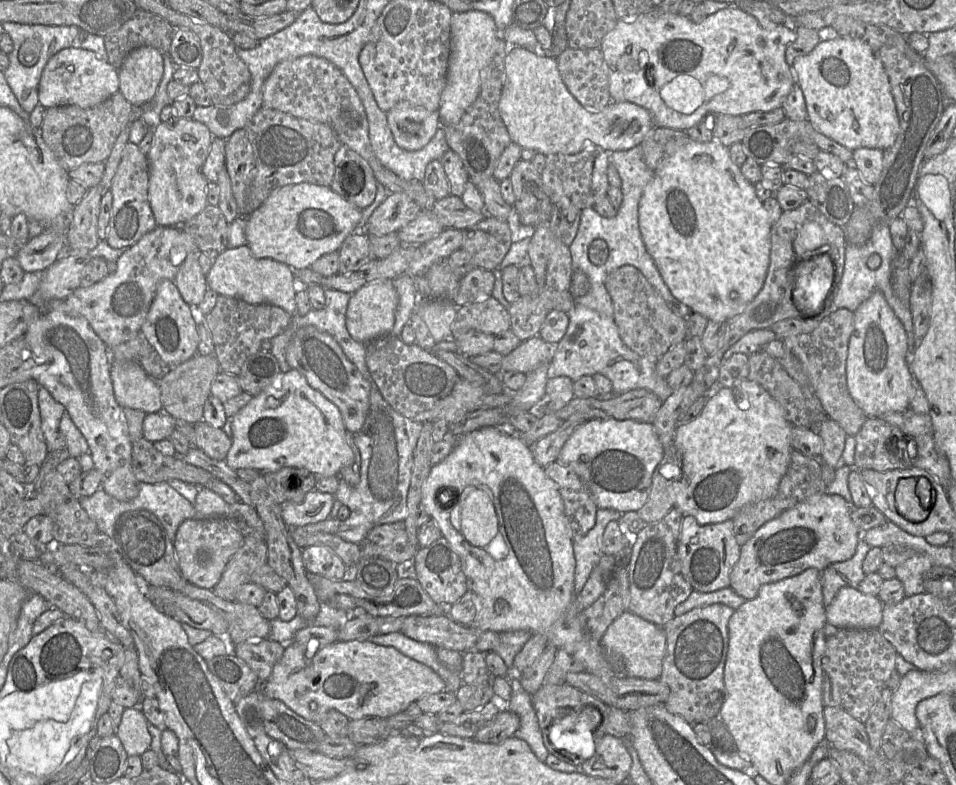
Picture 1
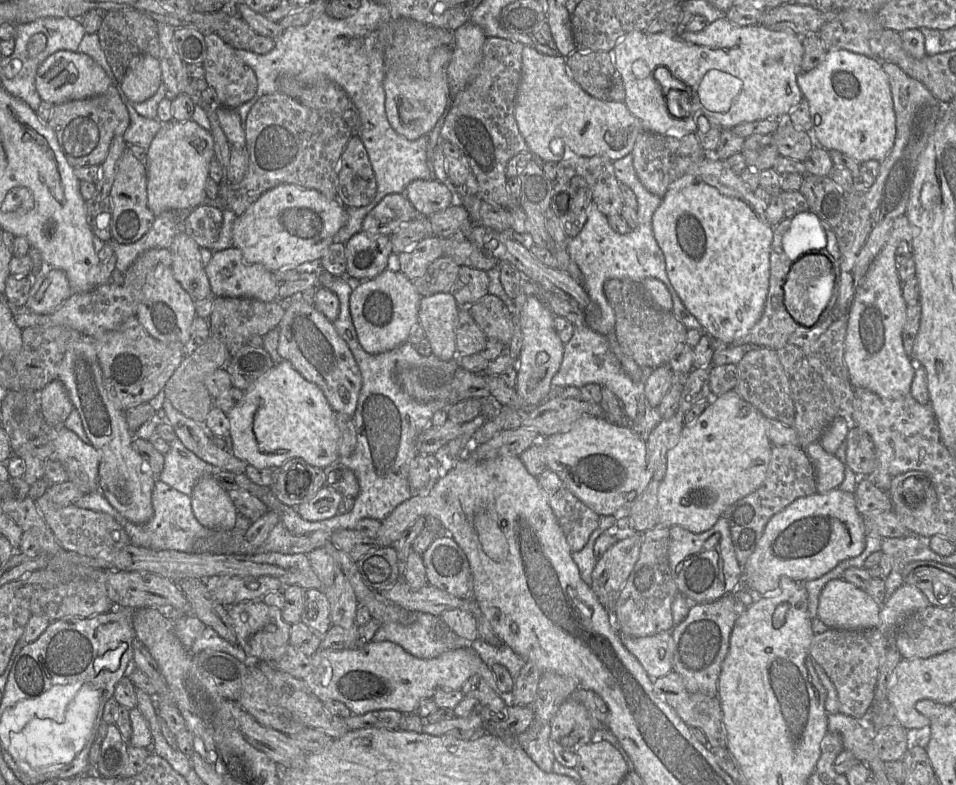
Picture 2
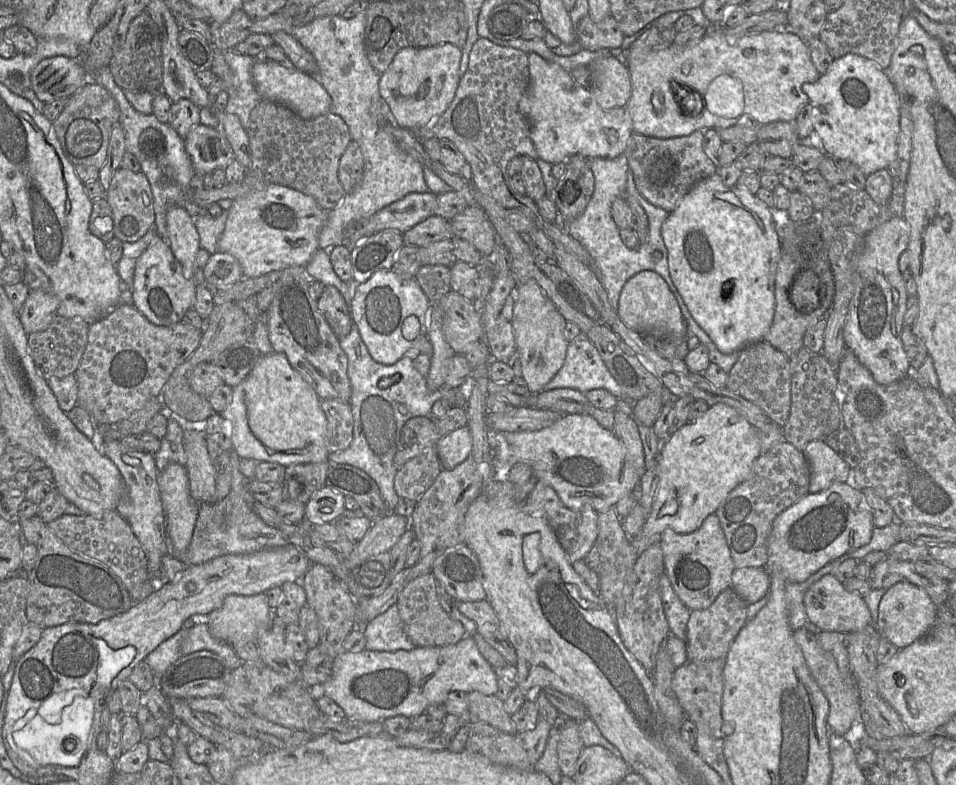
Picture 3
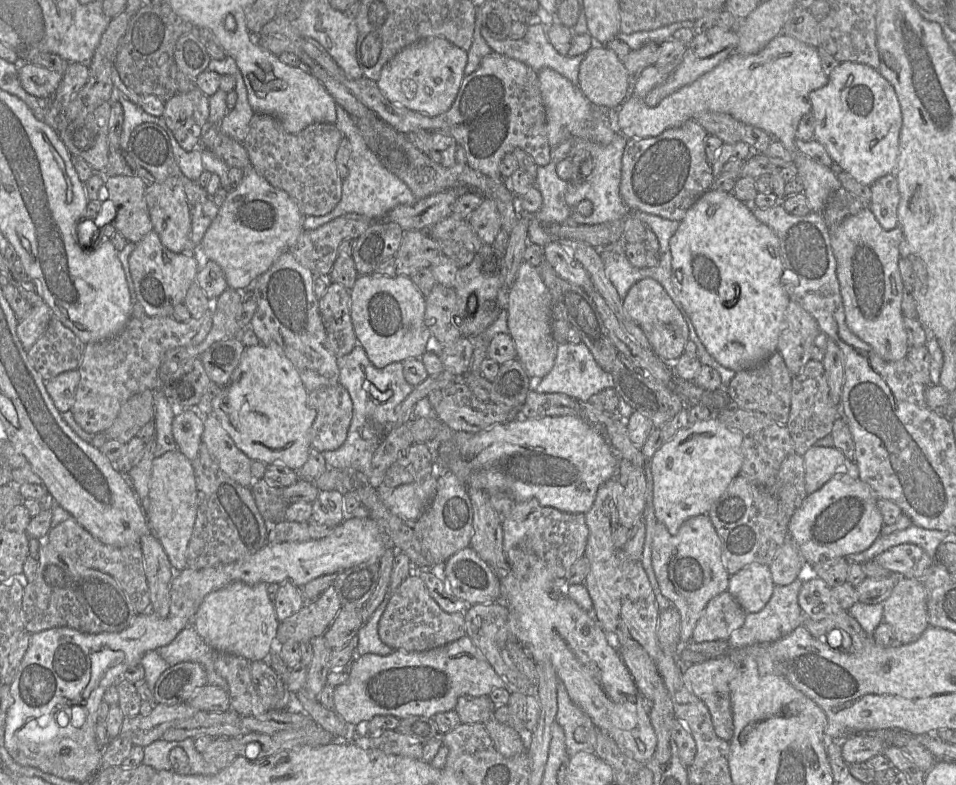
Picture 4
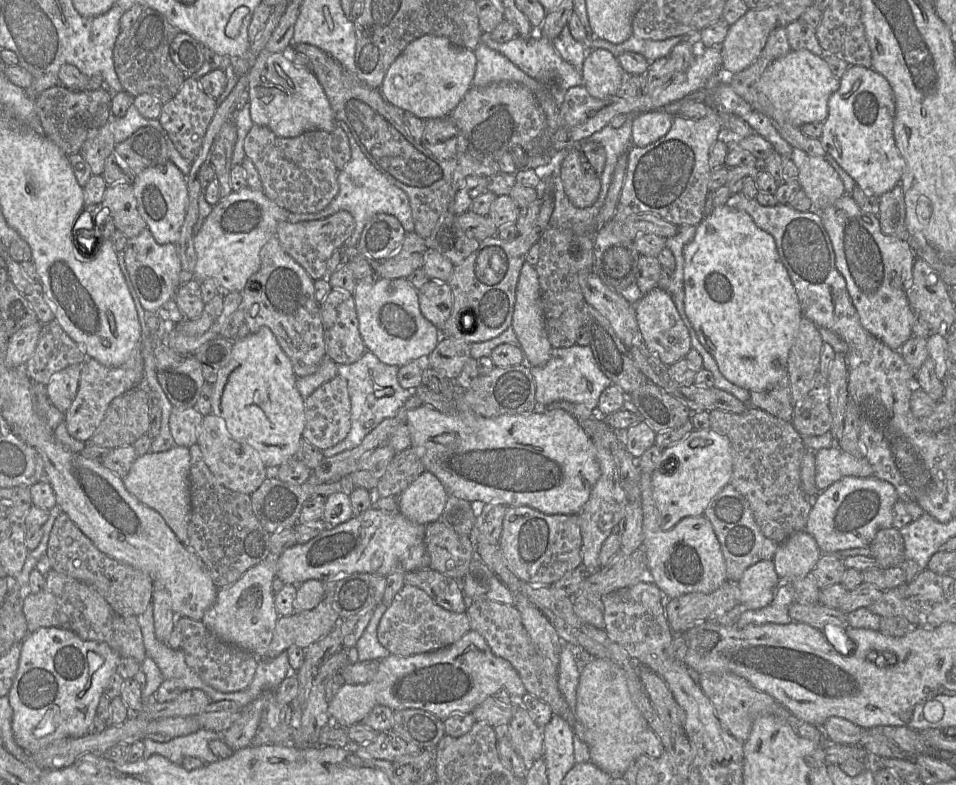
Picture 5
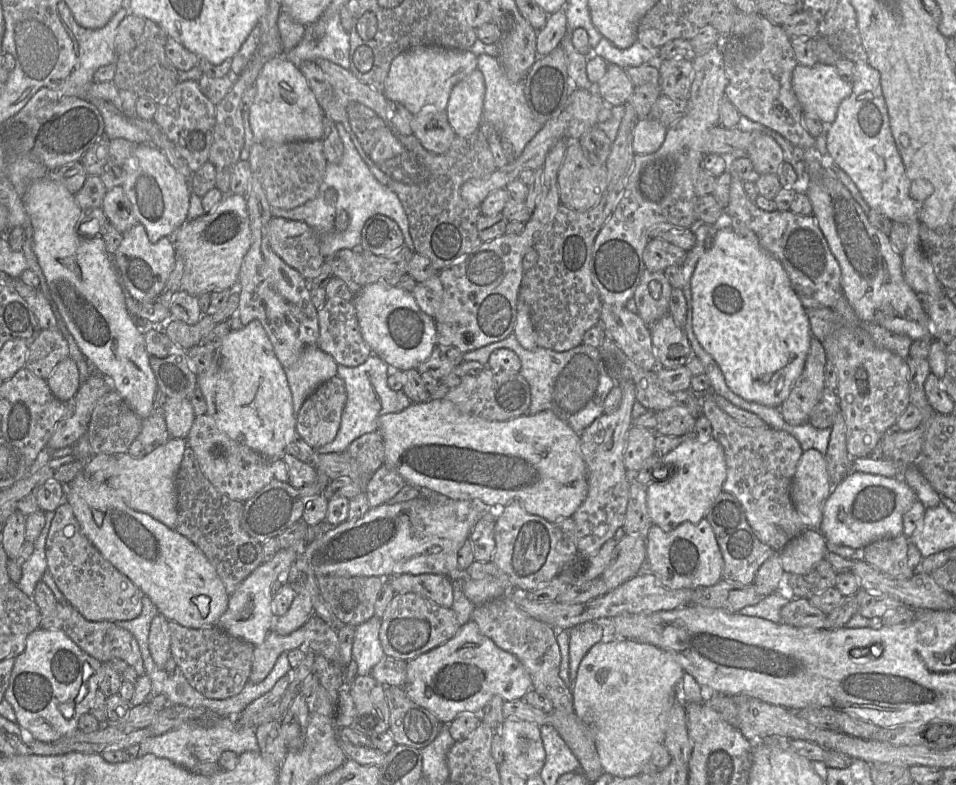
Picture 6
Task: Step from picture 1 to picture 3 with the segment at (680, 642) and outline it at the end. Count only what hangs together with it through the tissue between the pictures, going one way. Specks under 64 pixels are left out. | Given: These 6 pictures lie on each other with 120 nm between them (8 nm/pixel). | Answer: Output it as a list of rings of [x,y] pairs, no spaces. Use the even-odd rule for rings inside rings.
[[[732,588],[724,590],[707,609],[691,611],[687,626],[687,656],[689,662],[704,662],[726,658],[730,647],[747,622],[748,603]]]

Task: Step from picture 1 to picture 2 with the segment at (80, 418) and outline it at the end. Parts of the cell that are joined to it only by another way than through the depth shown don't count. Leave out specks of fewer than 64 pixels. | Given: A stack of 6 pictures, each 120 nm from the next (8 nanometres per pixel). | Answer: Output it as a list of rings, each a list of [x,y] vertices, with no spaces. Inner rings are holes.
[[[83,335],[80,340],[67,346],[58,379],[64,384],[74,408],[79,412],[91,445],[99,452],[99,490],[128,521],[139,525],[148,523],[153,517],[152,491],[156,478],[134,446],[125,411],[109,398],[93,338]]]

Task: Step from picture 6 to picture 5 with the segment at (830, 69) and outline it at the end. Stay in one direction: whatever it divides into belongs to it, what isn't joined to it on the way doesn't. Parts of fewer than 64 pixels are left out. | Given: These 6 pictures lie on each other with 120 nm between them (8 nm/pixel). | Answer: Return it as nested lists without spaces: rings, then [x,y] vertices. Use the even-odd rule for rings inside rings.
[[[807,49],[790,50],[773,61],[758,81],[758,91],[765,95],[772,107],[783,113],[792,125],[800,128],[812,122],[821,122],[828,115],[828,101],[840,86],[840,81],[830,71],[823,57]]]

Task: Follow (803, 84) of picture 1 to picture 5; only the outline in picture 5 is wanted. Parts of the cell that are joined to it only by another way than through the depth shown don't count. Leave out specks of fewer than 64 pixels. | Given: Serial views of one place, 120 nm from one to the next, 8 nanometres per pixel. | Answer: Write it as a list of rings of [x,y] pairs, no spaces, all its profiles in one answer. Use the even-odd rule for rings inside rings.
[[[849,65],[840,78],[839,89],[828,101],[821,145],[854,180],[857,187],[877,198],[900,185],[905,162],[896,147],[893,124],[895,99],[888,81],[863,66]]]

